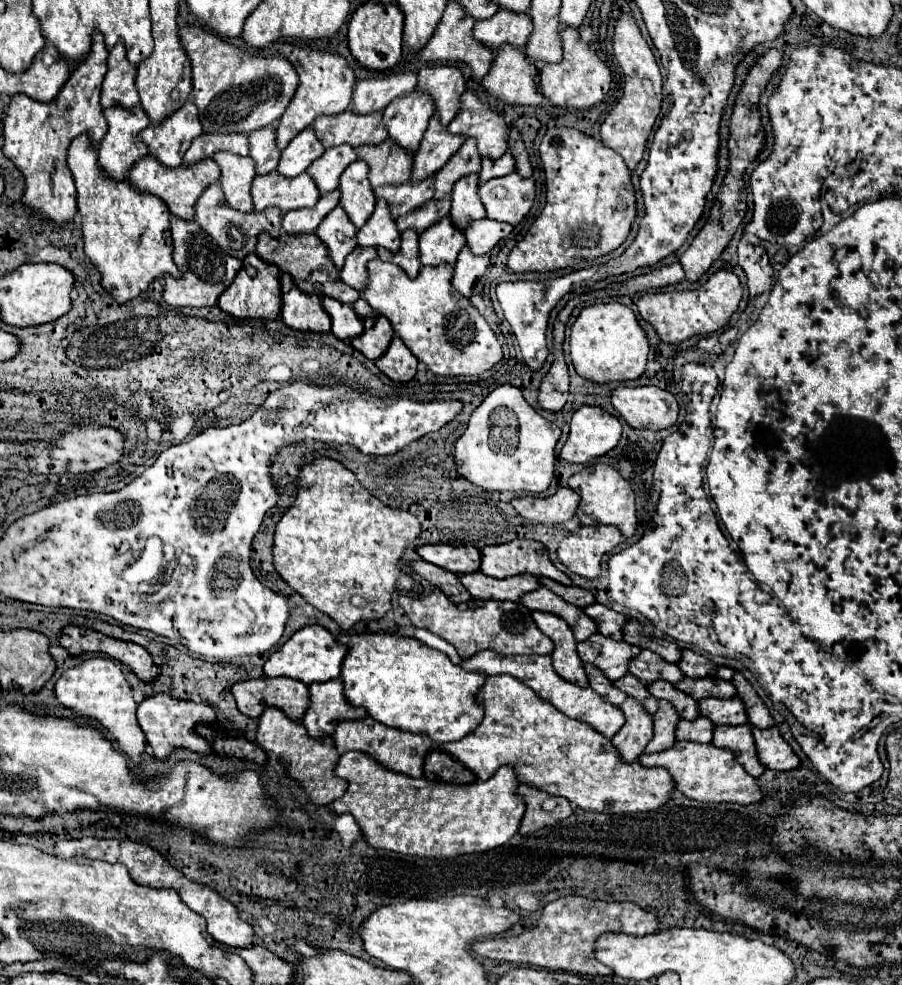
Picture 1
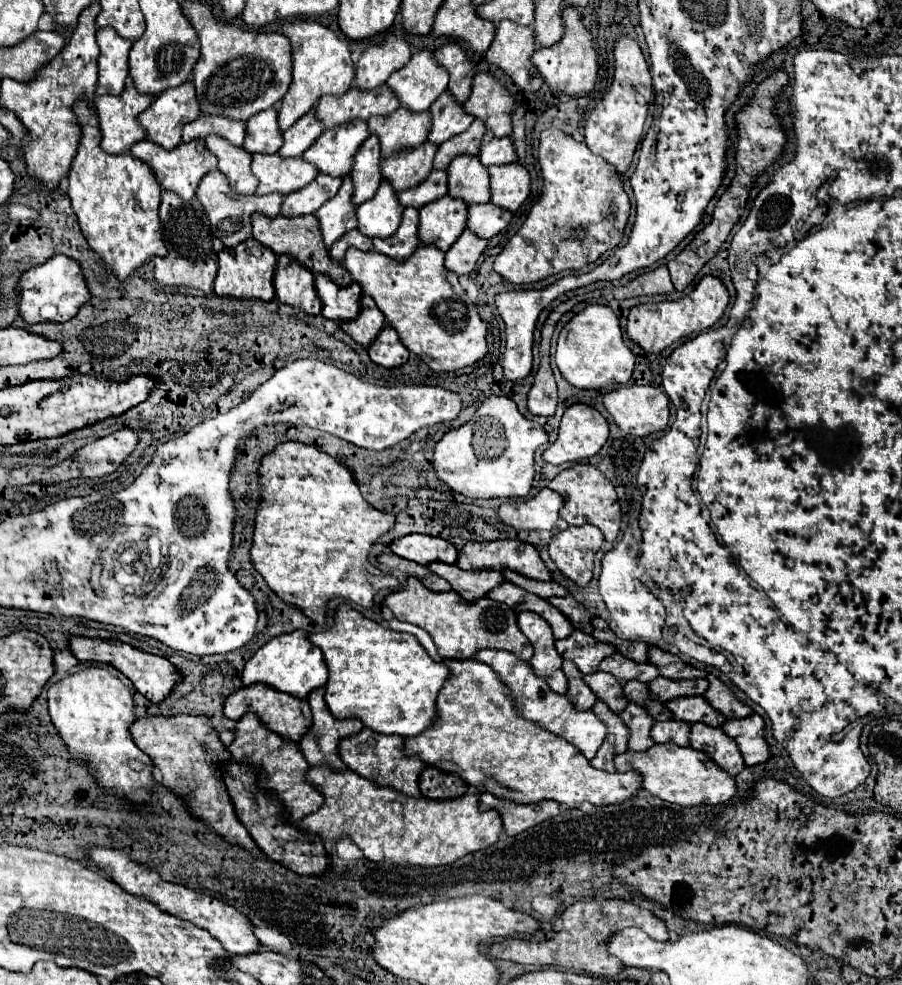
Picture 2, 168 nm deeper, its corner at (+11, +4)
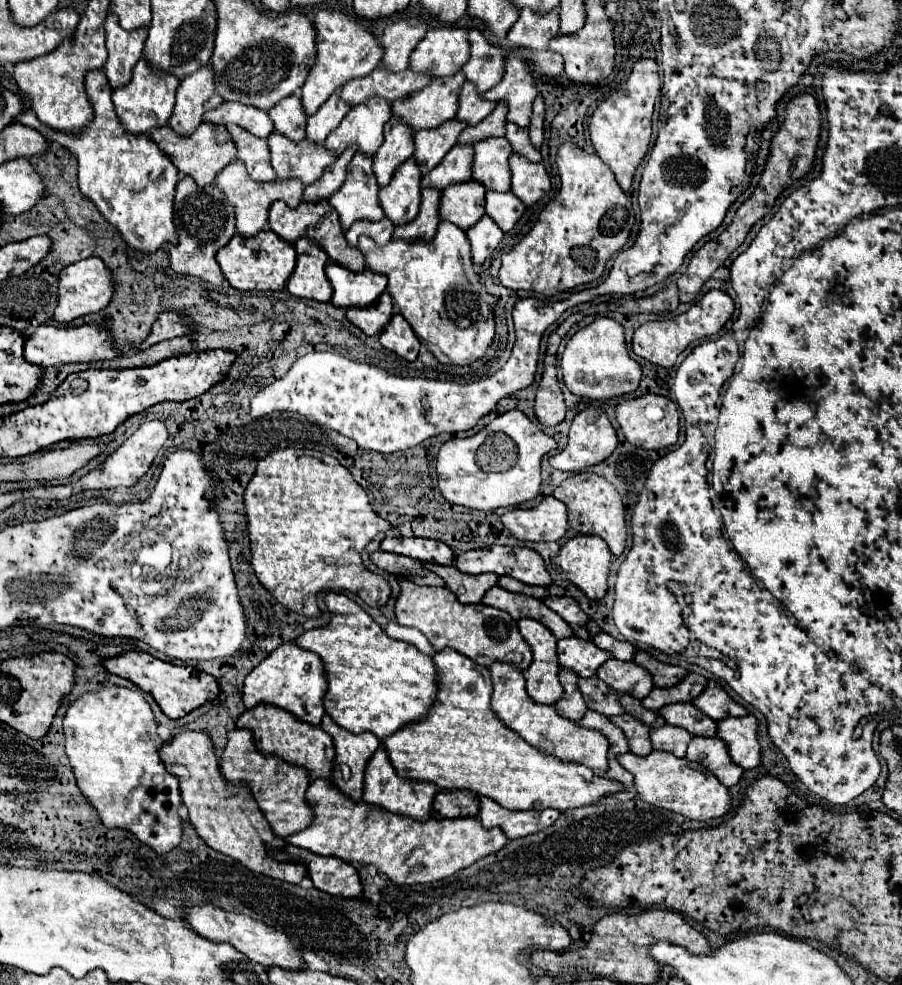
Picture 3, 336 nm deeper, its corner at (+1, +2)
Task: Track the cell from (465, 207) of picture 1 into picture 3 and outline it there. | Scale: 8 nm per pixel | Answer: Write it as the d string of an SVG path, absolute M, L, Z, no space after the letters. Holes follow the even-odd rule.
M490 137L474 145L472 179L482 183L488 191L506 193L510 191L510 145L504 137Z

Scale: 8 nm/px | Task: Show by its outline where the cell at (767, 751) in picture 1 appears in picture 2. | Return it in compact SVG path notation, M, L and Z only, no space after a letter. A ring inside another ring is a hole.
M758 713L744 719L728 719L722 725L722 731L736 741L746 765L758 765L770 757L768 743L764 739L764 721Z

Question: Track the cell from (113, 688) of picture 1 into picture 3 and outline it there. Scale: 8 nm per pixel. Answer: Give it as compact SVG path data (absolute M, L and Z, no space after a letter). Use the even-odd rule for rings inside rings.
M102 687L98 691L86 691L78 697L64 715L66 755L70 759L76 783L84 797L98 809L106 827L120 827L132 831L142 843L150 845L158 855L172 851L182 837L182 819L178 815L180 789L178 779L170 775L158 757L162 739L156 733L156 721L148 701L138 689L126 687Z

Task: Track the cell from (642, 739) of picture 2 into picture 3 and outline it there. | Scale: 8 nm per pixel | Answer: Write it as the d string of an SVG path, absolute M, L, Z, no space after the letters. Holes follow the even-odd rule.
M628 713L618 715L618 717L610 717L610 721L626 733L632 753L636 753L636 755L652 753L652 743L648 737L648 733L650 733L648 725L642 725L642 721L638 721L636 717L630 717Z

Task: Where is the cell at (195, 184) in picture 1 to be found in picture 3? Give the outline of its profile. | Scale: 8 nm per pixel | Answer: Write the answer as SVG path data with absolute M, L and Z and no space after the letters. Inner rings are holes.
M202 123L190 137L180 137L176 135L170 127L160 127L160 129L154 129L154 133L150 133L150 139L170 157L170 161L176 165L176 169L182 173L182 175L188 175L196 181L198 187L206 187L210 185L216 175L236 159L236 147L226 131L226 127L222 125L208 125L208 123Z

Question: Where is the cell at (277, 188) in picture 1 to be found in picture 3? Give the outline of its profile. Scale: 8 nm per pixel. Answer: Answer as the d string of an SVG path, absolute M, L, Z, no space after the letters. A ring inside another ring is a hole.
M270 133L268 147L272 155L272 169L280 181L300 179L304 185L310 185L322 177L326 165L336 161L336 155L324 145L316 143L294 143L278 133Z

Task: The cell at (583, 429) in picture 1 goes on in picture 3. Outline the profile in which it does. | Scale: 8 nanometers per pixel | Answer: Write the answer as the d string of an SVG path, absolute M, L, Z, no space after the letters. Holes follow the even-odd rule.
M586 407L584 411L580 411L572 425L570 425L570 433L568 433L568 445L562 453L556 453L550 457L550 465L554 469L560 471L570 471L570 473L578 473L584 471L596 463L602 463L606 457L610 457L610 453L616 449L616 429L612 427L610 419L606 417L606 413L600 407Z

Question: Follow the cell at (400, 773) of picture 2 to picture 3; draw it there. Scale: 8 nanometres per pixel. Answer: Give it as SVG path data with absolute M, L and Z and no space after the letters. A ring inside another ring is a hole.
M380 745L380 749L376 749L376 753L370 757L368 765L366 765L366 773L364 773L364 801L382 809L388 809L392 813L398 815L406 815L412 819L428 819L430 817L430 807L434 801L434 795L440 789L434 783L426 783L426 781L414 781L414 779L400 779L396 775L396 771L392 769L392 763L388 759L386 749Z

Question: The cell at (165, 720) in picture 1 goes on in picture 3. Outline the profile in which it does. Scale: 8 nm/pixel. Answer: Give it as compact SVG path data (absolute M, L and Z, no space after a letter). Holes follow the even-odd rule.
M186 731L174 735L170 741L162 743L160 757L166 769L176 775L180 781L182 801L188 807L190 823L194 825L196 833L216 851L240 861L244 867L252 869L254 873L262 873L274 879L282 879L288 883L300 883L306 875L306 867L300 863L280 863L268 855L268 849L282 849L284 839L276 837L258 809L256 799L252 797L250 789L244 783L232 785L224 779L218 759L214 753L214 745L208 733L202 731Z

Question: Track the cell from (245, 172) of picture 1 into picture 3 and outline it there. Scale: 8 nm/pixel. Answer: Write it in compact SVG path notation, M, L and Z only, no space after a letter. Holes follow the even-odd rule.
M232 123L226 129L236 145L236 159L242 159L242 163L248 169L248 175L260 183L274 181L276 173L270 167L270 151L268 151L266 139L254 137L246 133L242 127L232 125Z

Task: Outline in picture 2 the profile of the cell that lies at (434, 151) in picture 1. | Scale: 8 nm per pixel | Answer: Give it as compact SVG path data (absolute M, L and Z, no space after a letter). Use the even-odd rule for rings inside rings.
M444 91L432 103L430 111L432 111L432 131L428 135L428 141L438 143L438 145L462 133L474 121L474 117L464 111L464 107L452 97L450 91Z

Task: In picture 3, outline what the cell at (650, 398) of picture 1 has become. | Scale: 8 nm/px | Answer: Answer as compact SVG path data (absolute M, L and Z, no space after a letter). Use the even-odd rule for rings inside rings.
M646 393L642 397L620 401L616 407L616 421L622 427L626 439L642 449L664 449L674 445L678 439L678 423L680 423L678 405L662 395Z

